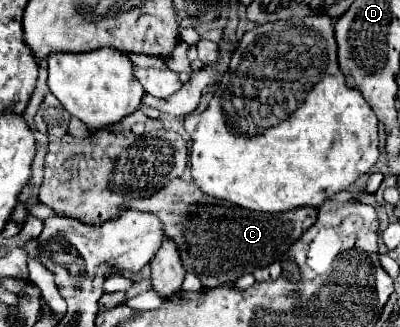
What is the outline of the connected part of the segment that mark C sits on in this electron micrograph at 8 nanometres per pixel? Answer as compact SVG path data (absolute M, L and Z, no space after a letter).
M181 178L171 180L151 198L133 200L127 208L153 212L165 224L165 236L173 238L179 246L181 260L187 272L193 272L205 288L219 286L223 282L235 282L249 268L261 268L279 260L287 248L317 220L315 206L295 208L295 212L251 212L247 208L229 204L201 192L193 182Z

